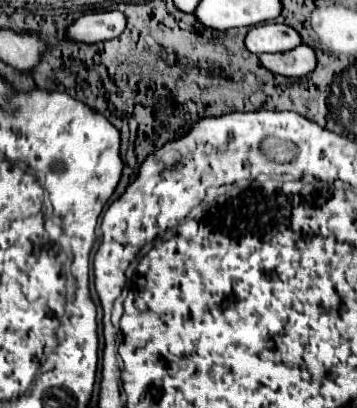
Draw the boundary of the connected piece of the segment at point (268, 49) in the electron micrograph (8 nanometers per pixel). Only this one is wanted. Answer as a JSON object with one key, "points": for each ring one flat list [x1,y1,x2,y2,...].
{"points":[[284,23,256,25,246,35,246,47,254,55,290,51,290,49,298,47,300,43,302,43,300,33,294,31,290,25,284,25]]}

